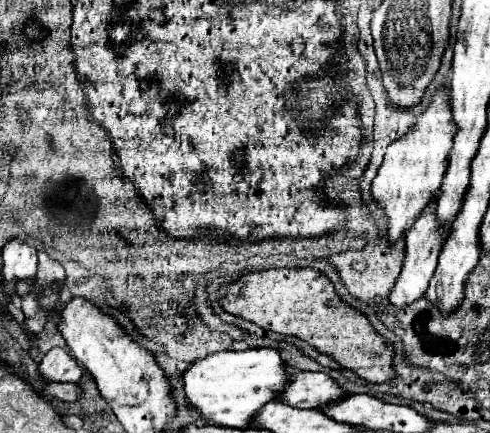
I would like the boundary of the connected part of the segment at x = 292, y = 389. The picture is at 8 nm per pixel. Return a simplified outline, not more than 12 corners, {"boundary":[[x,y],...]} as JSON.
{"boundary":[[326,373],[290,375],[282,403],[314,409],[346,393]]}

